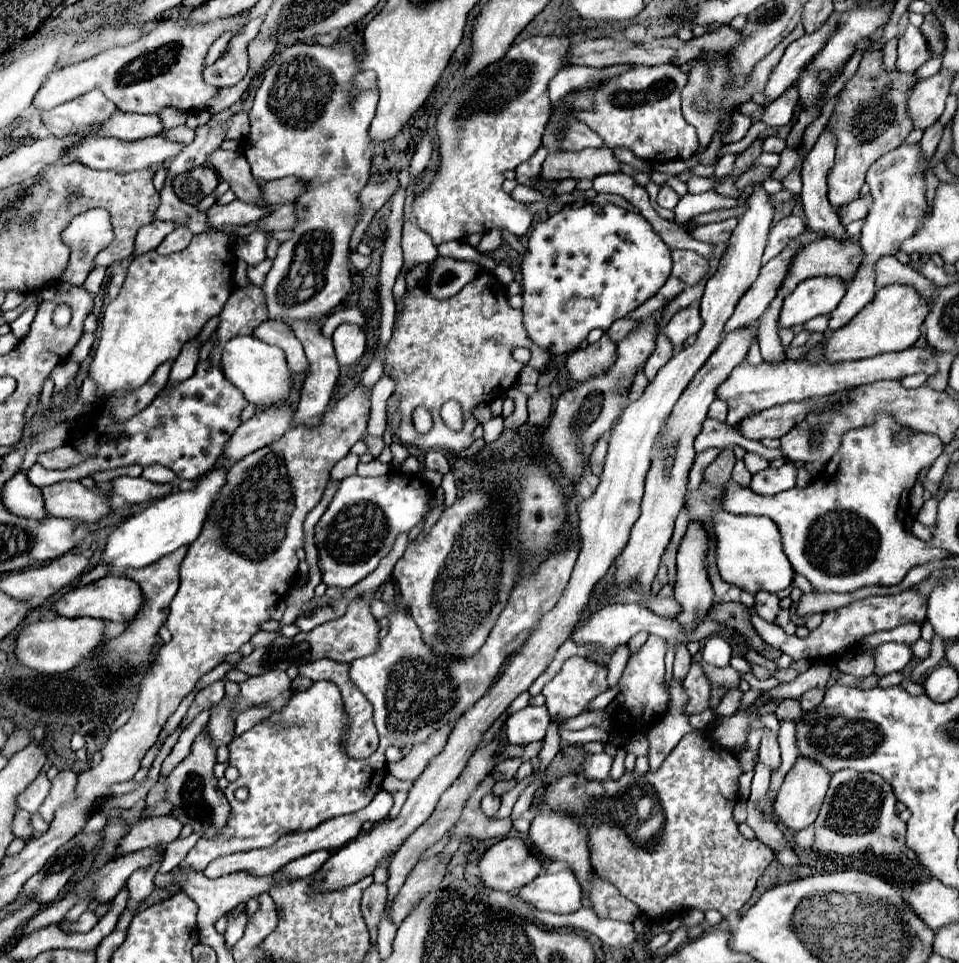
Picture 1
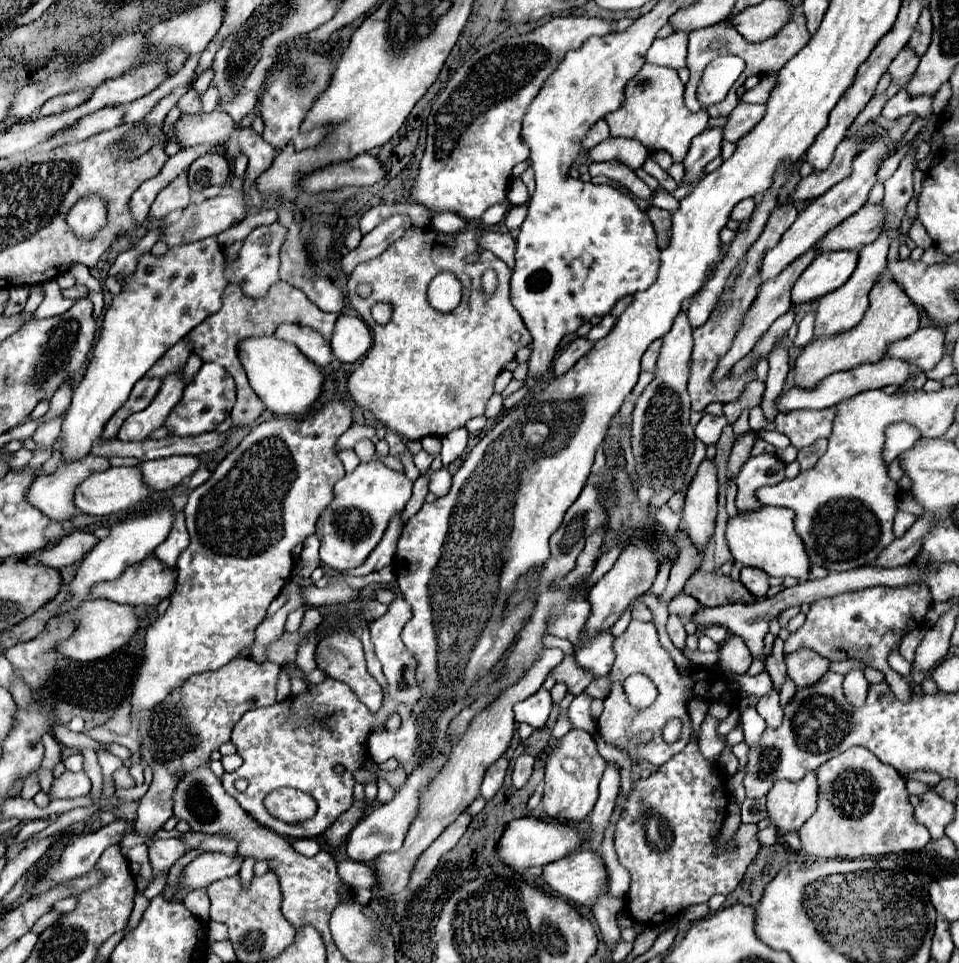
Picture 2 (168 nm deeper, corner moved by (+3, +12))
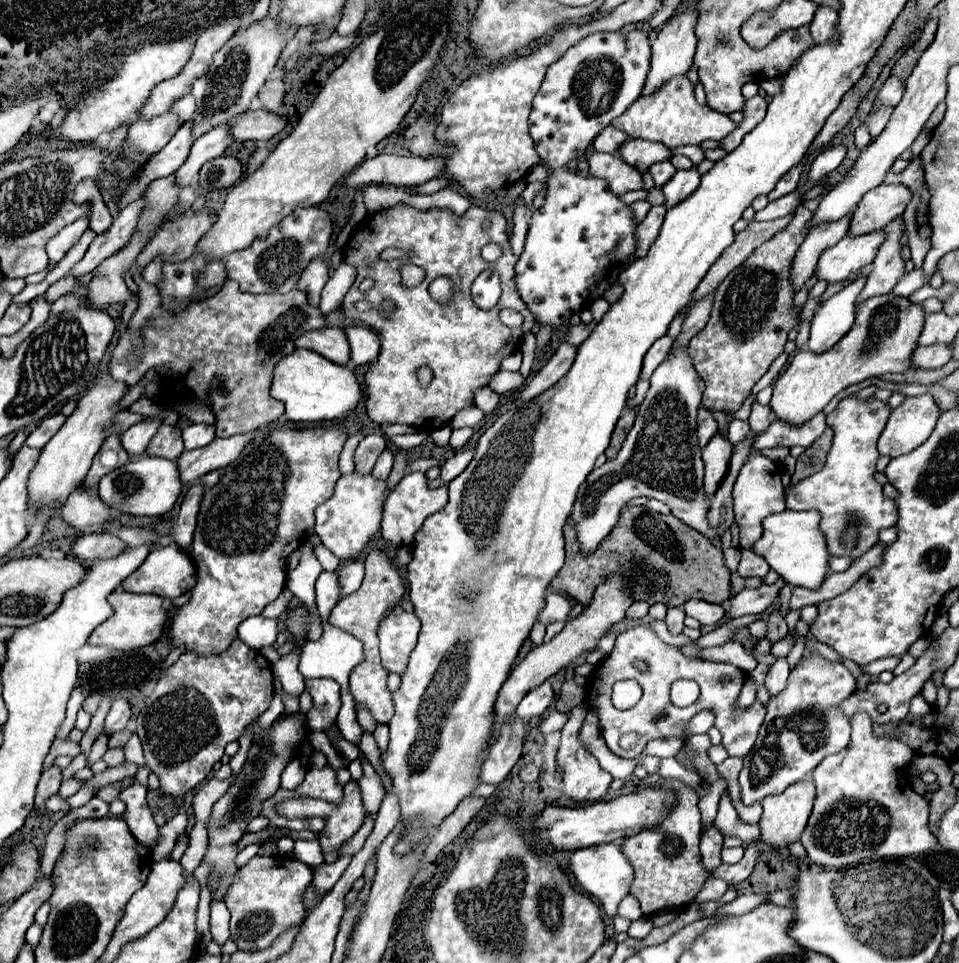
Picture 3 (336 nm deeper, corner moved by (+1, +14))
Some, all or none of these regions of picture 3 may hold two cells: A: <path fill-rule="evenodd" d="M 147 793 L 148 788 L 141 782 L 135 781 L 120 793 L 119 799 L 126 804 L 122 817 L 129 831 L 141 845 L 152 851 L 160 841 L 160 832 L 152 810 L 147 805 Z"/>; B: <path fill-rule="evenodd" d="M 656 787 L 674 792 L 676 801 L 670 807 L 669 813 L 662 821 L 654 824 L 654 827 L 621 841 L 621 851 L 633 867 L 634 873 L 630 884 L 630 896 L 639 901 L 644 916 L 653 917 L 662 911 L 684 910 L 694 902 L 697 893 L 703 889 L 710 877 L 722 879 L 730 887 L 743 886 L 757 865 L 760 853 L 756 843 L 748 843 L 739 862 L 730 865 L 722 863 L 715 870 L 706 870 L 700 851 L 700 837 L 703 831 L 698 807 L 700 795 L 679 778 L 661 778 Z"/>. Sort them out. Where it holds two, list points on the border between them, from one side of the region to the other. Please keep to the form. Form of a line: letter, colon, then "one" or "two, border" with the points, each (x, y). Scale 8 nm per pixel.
A: one
B: one

